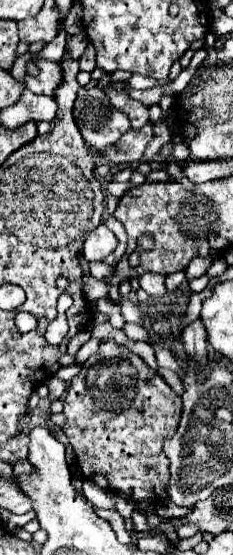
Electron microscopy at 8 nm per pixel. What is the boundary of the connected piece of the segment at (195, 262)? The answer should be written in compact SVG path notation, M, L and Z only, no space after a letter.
M201 257L194 258L188 265L187 269L185 269L186 280L191 281L195 278L205 275L206 271L211 266L213 259L214 257L205 259Z

